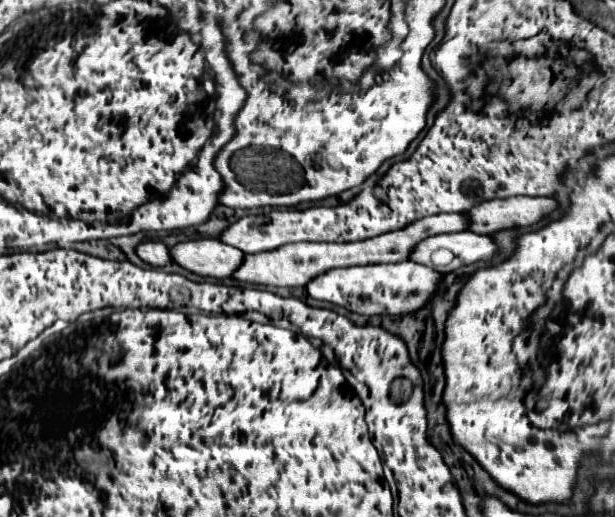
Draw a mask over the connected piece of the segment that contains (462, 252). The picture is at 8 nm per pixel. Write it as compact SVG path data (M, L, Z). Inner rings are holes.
M455 232L455 234L445 234L445 236L431 236L429 240L423 240L417 246L417 252L413 252L413 262L433 266L431 254L439 248L447 248L453 252L453 262L443 266L441 272L453 272L457 268L491 260L497 252L499 246L491 236L485 234L475 234L475 232Z

